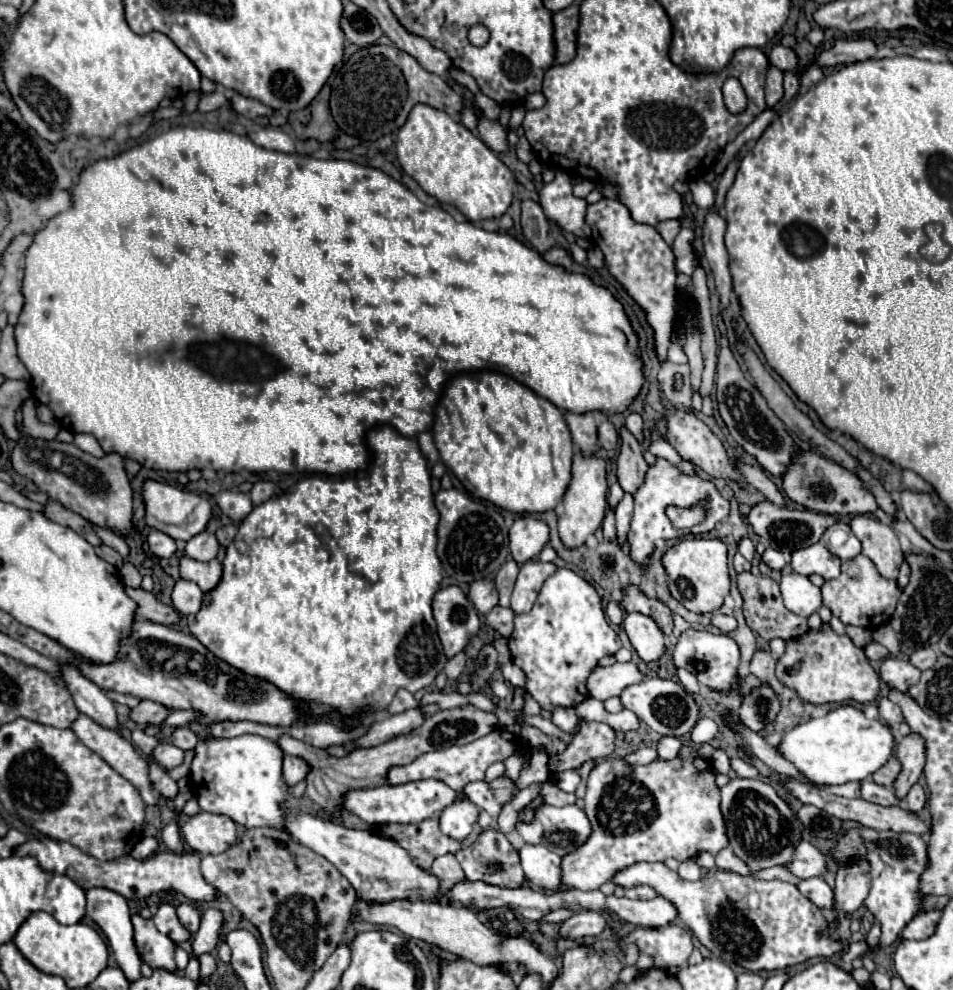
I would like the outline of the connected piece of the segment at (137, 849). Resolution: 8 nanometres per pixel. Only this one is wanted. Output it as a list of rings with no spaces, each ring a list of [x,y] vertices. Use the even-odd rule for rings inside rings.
[[[144,837],[140,843],[134,845],[134,849],[130,851],[130,855],[132,855],[134,859],[146,859],[146,857],[150,857],[156,849],[158,849],[158,841],[156,841],[154,837]]]

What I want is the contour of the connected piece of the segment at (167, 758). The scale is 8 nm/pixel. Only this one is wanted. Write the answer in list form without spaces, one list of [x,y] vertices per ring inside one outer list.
[[[160,743],[156,749],[154,749],[154,759],[166,769],[174,769],[178,765],[182,765],[182,751],[174,745],[168,745],[168,743]]]

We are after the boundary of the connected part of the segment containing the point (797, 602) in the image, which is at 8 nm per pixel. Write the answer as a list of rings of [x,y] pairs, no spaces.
[[[798,573],[782,575],[780,593],[786,609],[802,617],[810,617],[822,607],[820,587],[812,585],[812,581],[806,575],[798,575]]]

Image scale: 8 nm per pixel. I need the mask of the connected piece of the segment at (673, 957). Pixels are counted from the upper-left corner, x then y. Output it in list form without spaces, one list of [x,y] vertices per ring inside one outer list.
[[[676,923],[660,929],[636,929],[624,939],[636,943],[642,953],[648,953],[654,959],[654,967],[660,969],[686,965],[694,949],[692,933],[686,927],[678,927]]]

